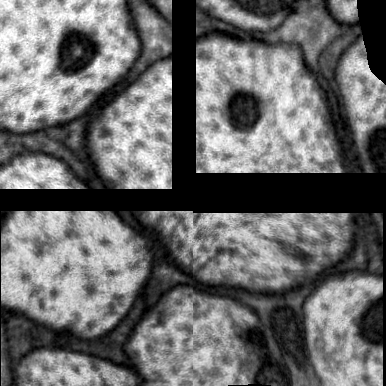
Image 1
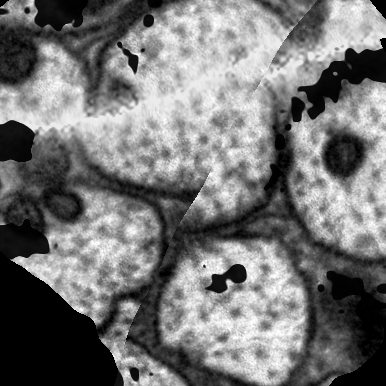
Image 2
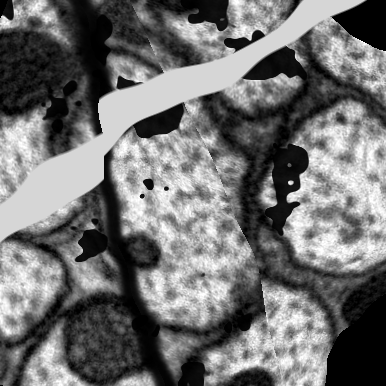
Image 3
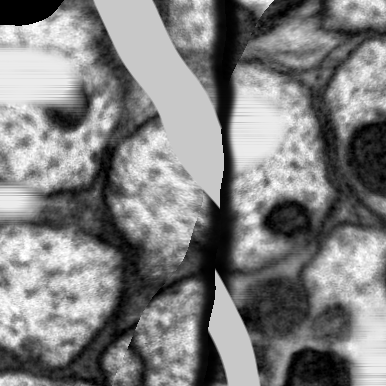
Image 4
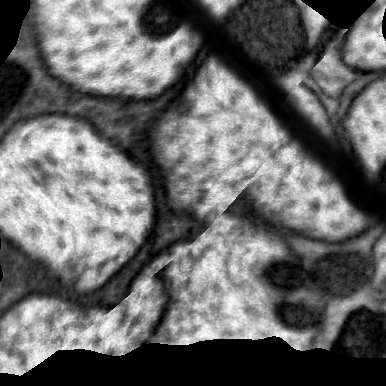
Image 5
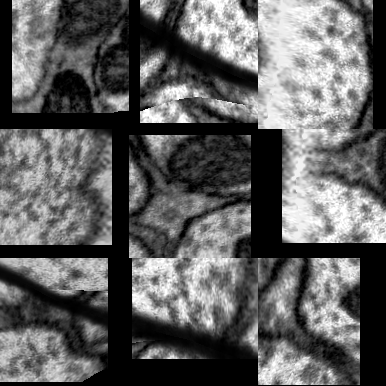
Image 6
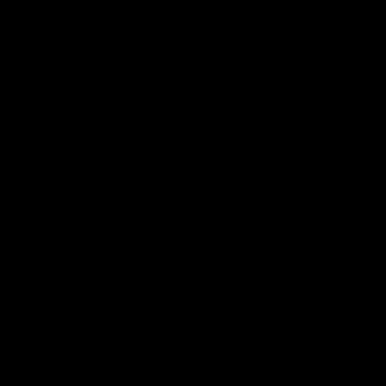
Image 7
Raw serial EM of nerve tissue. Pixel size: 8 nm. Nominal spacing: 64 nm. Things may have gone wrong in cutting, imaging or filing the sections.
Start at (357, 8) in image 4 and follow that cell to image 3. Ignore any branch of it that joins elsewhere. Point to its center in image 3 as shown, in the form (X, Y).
(2, 285)

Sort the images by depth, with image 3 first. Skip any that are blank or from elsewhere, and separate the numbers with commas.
3, 5, 4, 2, 6, 1

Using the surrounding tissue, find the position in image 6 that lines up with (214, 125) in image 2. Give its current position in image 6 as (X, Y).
(182, 273)

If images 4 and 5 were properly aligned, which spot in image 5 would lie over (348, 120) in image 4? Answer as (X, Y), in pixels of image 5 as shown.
(377, 151)

